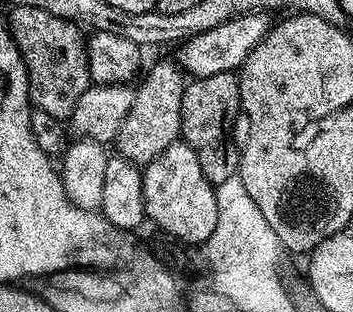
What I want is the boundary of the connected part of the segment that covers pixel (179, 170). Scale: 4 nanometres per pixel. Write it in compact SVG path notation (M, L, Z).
M184 142L173 143L151 163L145 164L142 172L144 181L144 205L147 220L162 230L163 236L176 239L183 245L204 245L216 229L215 184L204 177L196 153Z

